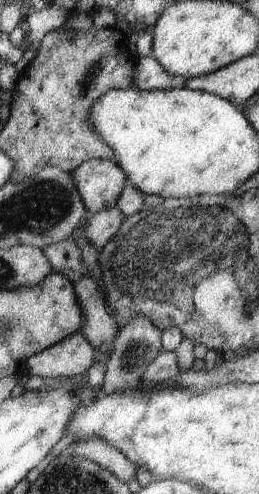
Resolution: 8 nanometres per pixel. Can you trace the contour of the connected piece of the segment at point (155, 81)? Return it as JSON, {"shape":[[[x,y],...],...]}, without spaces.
{"shape":[[[134,57],[133,86],[140,90],[168,90],[184,88],[185,78],[170,75],[153,57]]]}

